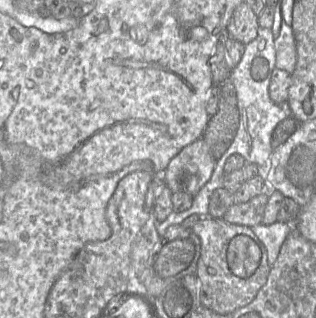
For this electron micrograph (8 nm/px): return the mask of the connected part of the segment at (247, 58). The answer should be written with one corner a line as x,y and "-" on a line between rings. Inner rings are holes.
259,27
257,37
245,45
241,60
231,70
230,75
230,80
235,86
240,111
240,125
234,141
225,154
216,161
211,178
194,196
191,207
182,212
172,211
165,220
158,223
157,232
160,237
165,234
169,226
182,224
192,214
209,215
210,197
215,189
222,186
224,166
232,154
240,154
248,163
256,164
259,169
259,175
266,180
273,153
271,146
273,131
279,122
291,115
287,103
276,104
271,100
269,95
271,75
274,68
276,68
274,40
275,38
271,29

